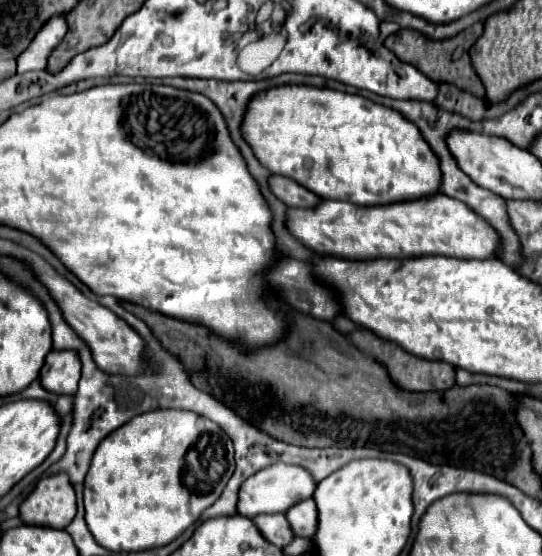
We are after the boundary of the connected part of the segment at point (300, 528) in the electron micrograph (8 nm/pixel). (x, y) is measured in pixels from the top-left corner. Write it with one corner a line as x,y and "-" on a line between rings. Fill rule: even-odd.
312,499
296,503
292,509
288,509
286,519
294,537
312,537
316,531
316,503

